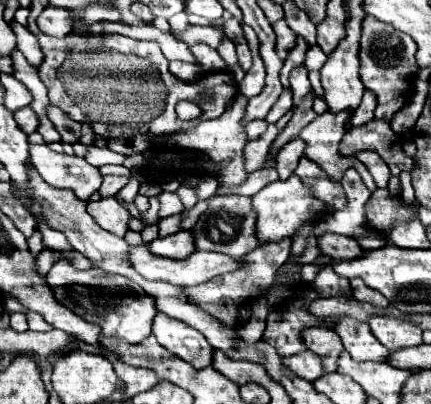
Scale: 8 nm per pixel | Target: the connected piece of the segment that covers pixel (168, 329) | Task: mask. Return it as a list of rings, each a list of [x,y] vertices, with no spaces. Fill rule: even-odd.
[[[161,313],[155,317],[153,335],[157,337],[159,345],[163,345],[179,359],[191,363],[195,369],[205,369],[213,361],[215,349],[207,343],[207,339],[199,331],[195,331],[187,323],[175,321]]]

